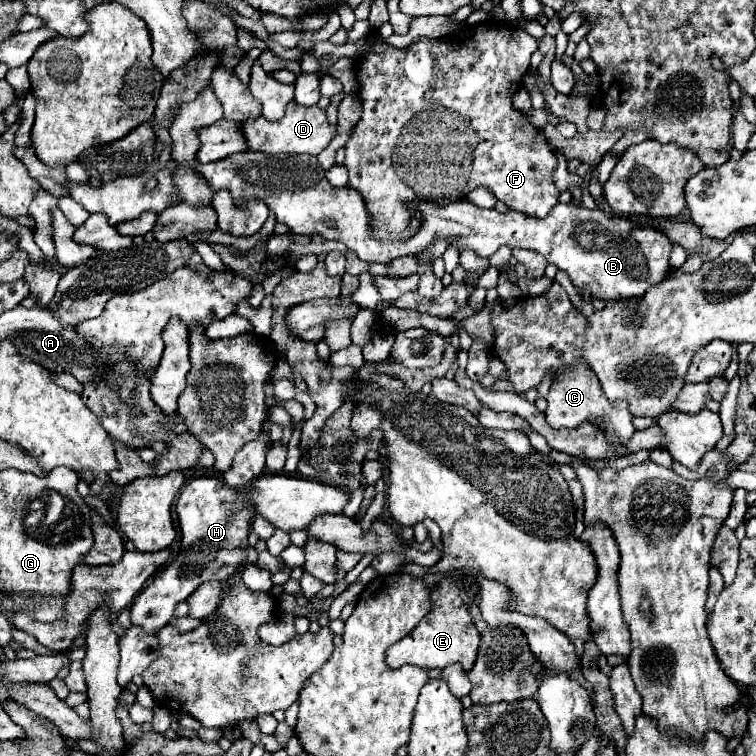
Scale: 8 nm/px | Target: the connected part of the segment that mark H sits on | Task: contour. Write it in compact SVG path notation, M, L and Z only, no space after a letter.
M194 478L180 492L176 514L182 530L180 554L166 566L154 582L134 600L130 608L132 624L148 634L156 634L174 616L178 602L184 602L206 580L228 580L234 576L248 556L248 526L252 522L252 506L244 492L224 486L218 478Z

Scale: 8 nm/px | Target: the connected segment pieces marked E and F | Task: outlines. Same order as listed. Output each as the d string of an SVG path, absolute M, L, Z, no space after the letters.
M442 576L442 580L436 584L436 590L432 592L432 610L420 620L420 624L402 640L392 644L386 650L386 664L390 668L400 668L404 664L412 664L418 668L446 668L454 662L462 664L462 668L468 672L474 666L480 634L470 620L470 606L476 604L470 596L468 588L458 590L458 576Z
M484 22L478 26L468 26L464 30L460 30L454 36L448 38L440 38L440 40L430 40L430 38L420 38L416 40L412 46L398 50L388 46L378 34L370 34L368 42L372 44L370 52L364 54L362 58L356 60L354 68L356 68L356 80L358 80L358 100L362 104L362 118L356 124L356 128L352 130L348 142L346 142L346 158L344 158L344 166L350 172L350 186L354 190L360 192L360 196L366 202L366 210L370 214L370 224L372 224L372 238L380 240L380 242L404 242L410 240L416 230L420 228L420 212L416 208L412 208L412 202L434 202L434 204L452 204L462 200L468 192L472 192L474 188L488 188L496 200L504 202L510 210L522 212L526 216L534 216L534 218L544 218L556 204L558 204L558 196L560 192L556 190L554 182L552 182L552 172L558 164L548 140L544 138L542 130L534 128L528 120L526 114L514 110L512 106L512 96L522 88L522 76L528 72L530 68L530 56L538 50L538 42L530 36L524 34L524 30L502 24L502 22Z

